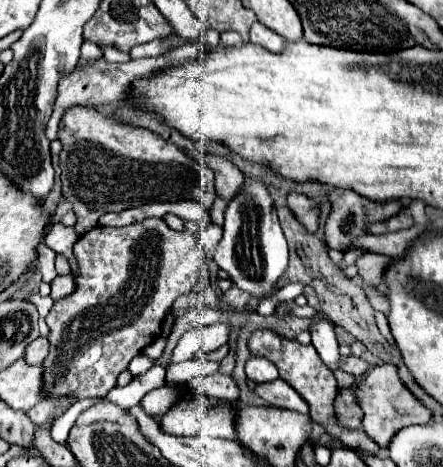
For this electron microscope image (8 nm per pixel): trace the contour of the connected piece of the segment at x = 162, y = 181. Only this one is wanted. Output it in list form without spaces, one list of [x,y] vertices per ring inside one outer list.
[[[73,107],[69,109],[61,119],[59,139],[63,143],[63,151],[59,155],[61,163],[61,183],[63,183],[63,195],[73,203],[73,211],[77,215],[75,231],[81,237],[83,233],[97,227],[97,219],[103,213],[109,211],[123,211],[135,205],[151,203],[151,201],[181,201],[181,199],[195,199],[205,211],[211,209],[217,193],[215,193],[215,175],[207,165],[201,165],[195,157],[183,153],[179,147],[169,145],[159,135],[119,125],[113,119],[107,119],[105,115],[93,111],[91,107]]]

